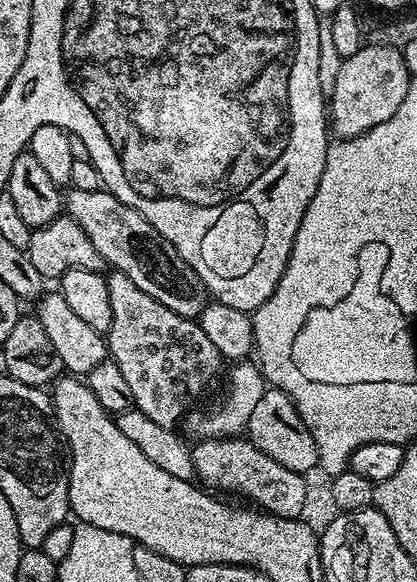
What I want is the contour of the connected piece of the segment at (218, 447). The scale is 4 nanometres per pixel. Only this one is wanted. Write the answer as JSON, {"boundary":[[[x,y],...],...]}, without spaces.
{"boundary":[[[243,436],[205,437],[191,446],[192,472],[201,486],[212,491],[225,489],[228,493],[241,493],[249,497],[253,506],[265,513],[272,513],[287,521],[303,518],[304,504],[308,501],[308,485],[305,474],[290,471],[290,467],[282,467],[266,455],[266,451],[258,451],[254,443]]]}

